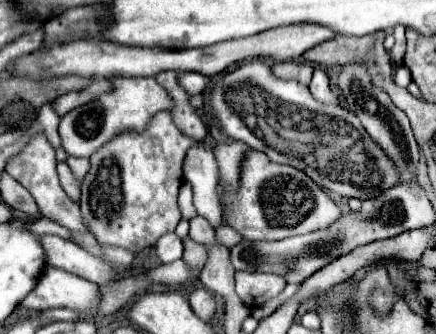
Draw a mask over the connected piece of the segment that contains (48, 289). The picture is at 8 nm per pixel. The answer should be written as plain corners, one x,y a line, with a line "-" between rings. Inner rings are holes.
46,266
32,294
22,302
28,310
52,310
70,308
80,318
94,318
100,306
100,288
80,276
68,274
60,268

